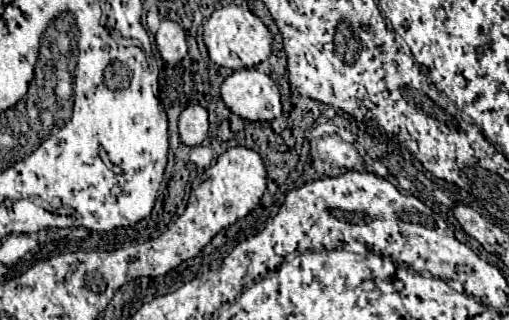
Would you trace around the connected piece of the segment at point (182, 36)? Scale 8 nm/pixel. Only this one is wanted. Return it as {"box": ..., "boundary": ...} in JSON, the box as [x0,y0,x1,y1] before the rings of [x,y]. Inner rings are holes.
{"box":[156,19,188,63],"boundary":[[[164,19],[156,33],[156,45],[166,63],[178,63],[188,53],[186,31],[176,21]]]}

